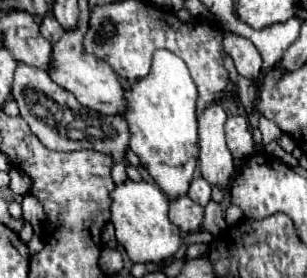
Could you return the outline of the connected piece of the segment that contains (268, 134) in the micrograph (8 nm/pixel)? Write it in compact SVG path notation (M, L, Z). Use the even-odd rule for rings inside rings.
M259 116L259 130L261 130L261 134L263 134L263 144L269 144L269 142L277 140L277 138L283 134L281 128L279 128L275 122L267 120L265 116Z

